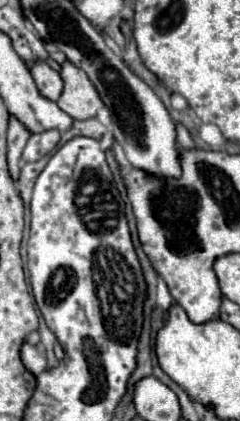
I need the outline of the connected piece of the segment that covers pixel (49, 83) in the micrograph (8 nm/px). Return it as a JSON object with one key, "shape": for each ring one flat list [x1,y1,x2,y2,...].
{"shape":[[48,63,46,65,34,65,34,69,30,69,40,93,50,99,50,101,58,101,58,97,62,95,64,89,64,81,60,77,58,71,54,71]]}

